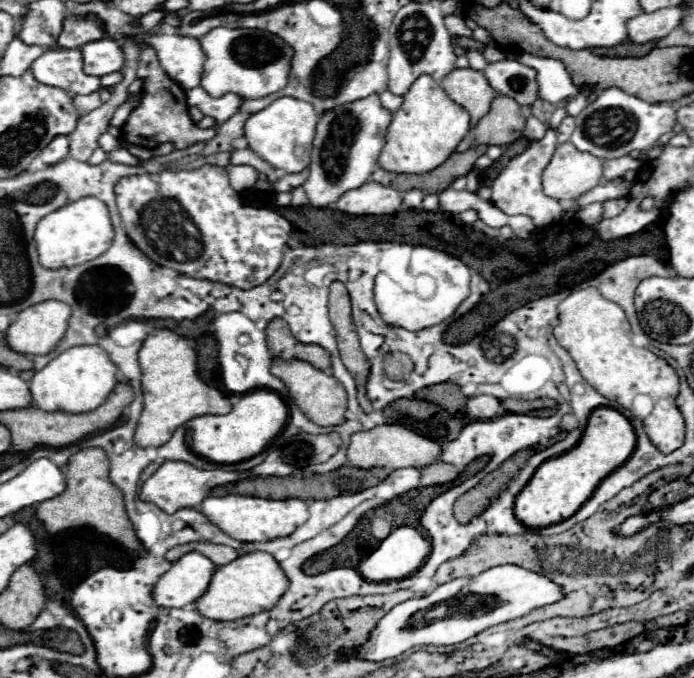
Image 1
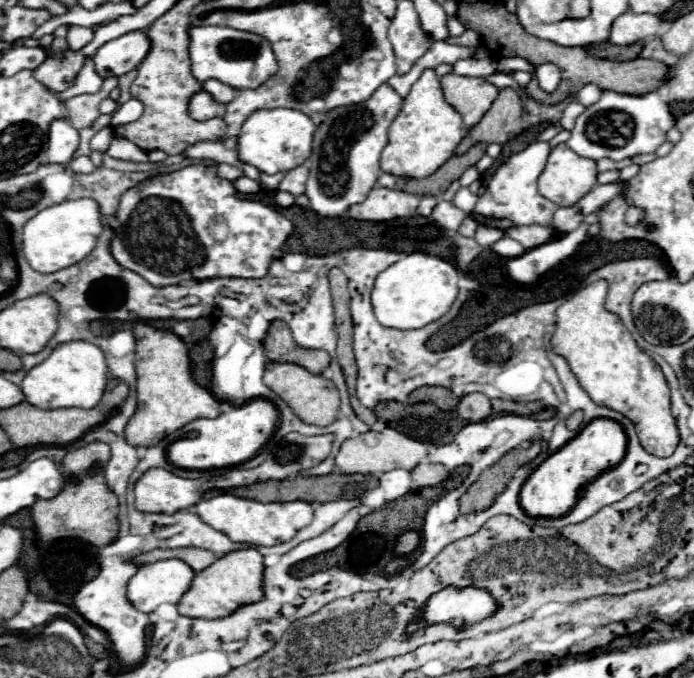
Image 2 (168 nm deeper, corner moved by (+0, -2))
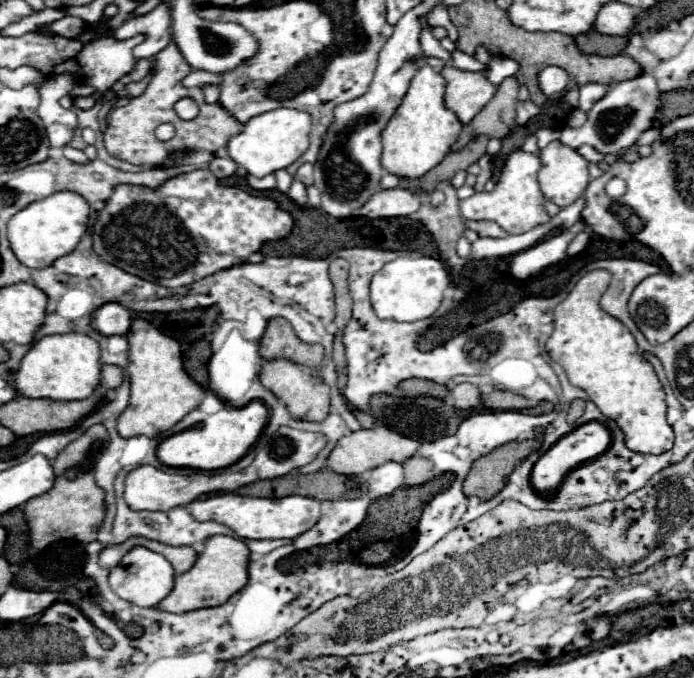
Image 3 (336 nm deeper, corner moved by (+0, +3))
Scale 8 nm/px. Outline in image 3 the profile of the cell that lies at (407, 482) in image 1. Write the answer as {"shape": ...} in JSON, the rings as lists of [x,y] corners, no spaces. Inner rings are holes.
{"shape":[[[386,462],[368,474],[368,492],[374,498],[392,494],[404,482],[404,468],[398,462]]]}

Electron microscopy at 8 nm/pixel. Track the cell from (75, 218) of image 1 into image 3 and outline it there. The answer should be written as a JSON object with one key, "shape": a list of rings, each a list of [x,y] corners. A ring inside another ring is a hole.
{"shape":[[[56,192],[48,198],[36,200],[16,212],[8,220],[8,242],[16,258],[28,268],[50,266],[56,258],[70,254],[86,232],[88,202],[76,192]]]}

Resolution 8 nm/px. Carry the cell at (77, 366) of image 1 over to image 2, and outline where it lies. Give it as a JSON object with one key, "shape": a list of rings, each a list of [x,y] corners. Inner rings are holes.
{"shape":[[[68,341],[52,351],[52,355],[28,371],[22,381],[22,391],[26,401],[40,409],[60,409],[60,407],[82,407],[92,409],[102,399],[108,383],[108,367],[100,347],[90,341]]]}

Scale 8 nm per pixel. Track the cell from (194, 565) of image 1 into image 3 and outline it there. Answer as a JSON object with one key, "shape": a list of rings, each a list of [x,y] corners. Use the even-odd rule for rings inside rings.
{"shape":[[[134,546],[132,550],[128,550],[128,554],[122,558],[122,562],[110,570],[108,582],[120,598],[124,598],[136,606],[156,606],[162,598],[166,598],[170,594],[170,590],[174,586],[174,570],[162,554],[152,552],[144,546]]]}

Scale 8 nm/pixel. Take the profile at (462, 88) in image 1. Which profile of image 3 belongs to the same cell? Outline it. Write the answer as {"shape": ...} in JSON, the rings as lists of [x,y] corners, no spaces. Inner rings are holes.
{"shape":[[[446,64],[442,76],[446,80],[446,108],[450,108],[462,124],[468,124],[496,92],[496,86],[480,72],[466,72]]]}

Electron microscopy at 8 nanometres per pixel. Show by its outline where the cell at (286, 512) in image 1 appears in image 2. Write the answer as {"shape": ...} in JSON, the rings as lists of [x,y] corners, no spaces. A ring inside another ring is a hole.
{"shape":[[[216,495],[212,499],[202,499],[196,503],[194,511],[206,521],[212,529],[226,533],[232,541],[248,545],[278,545],[292,539],[302,527],[312,521],[312,505],[306,501],[290,503],[260,503],[252,499],[242,499],[234,495]]]}

